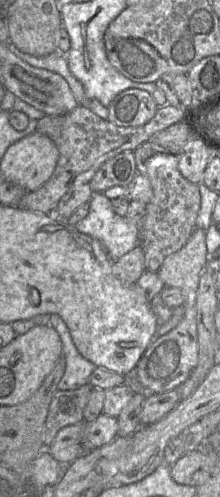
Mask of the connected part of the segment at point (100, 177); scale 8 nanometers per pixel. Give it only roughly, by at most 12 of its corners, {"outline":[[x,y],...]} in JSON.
{"outline":[[133,151],[106,161],[90,180],[94,193],[127,187],[137,174]]}

